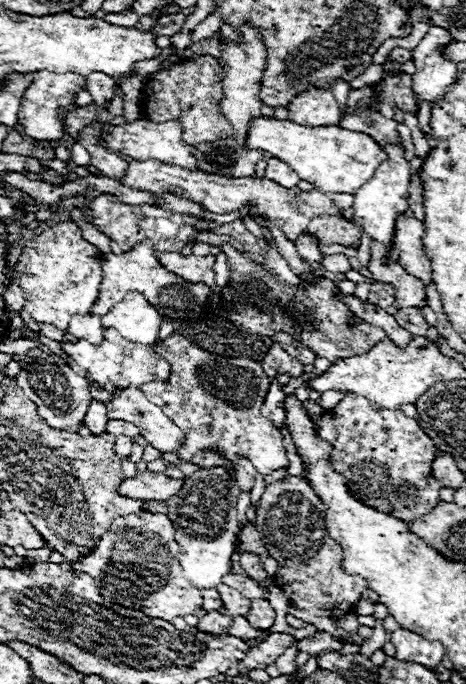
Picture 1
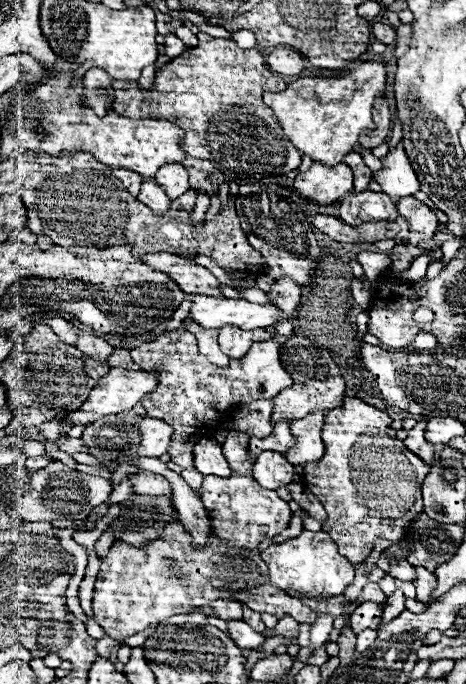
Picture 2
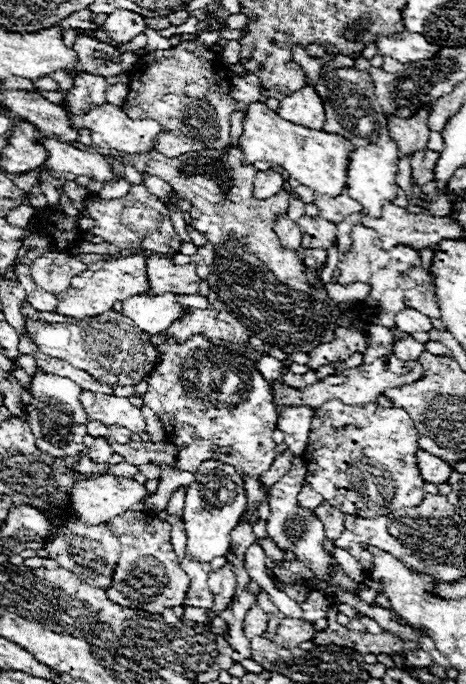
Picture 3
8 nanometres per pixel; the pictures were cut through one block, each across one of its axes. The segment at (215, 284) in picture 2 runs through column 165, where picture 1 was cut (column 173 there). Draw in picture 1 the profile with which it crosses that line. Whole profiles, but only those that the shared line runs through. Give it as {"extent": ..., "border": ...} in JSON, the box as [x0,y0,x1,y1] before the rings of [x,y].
{"extent":[156,252,216,288],"border":[[[158,252],[156,256],[158,256],[160,264],[164,268],[168,268],[170,272],[174,272],[176,276],[180,276],[188,282],[194,282],[194,284],[204,282],[210,288],[216,286],[216,280],[214,280],[216,274],[212,270],[216,256],[212,256],[212,254],[210,256],[194,256],[194,254],[182,256],[180,252],[164,252],[164,254]]]}

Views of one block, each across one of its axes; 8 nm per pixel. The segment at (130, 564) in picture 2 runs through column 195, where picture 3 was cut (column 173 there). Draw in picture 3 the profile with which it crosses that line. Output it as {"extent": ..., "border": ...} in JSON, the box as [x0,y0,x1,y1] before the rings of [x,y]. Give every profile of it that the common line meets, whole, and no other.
{"extent":[106,512,190,614],"border":[[[124,512],[110,520],[116,536],[120,536],[120,560],[112,572],[112,588],[106,596],[126,608],[162,614],[166,608],[184,604],[190,578],[178,564],[178,556],[170,542],[170,524],[146,512]]]}

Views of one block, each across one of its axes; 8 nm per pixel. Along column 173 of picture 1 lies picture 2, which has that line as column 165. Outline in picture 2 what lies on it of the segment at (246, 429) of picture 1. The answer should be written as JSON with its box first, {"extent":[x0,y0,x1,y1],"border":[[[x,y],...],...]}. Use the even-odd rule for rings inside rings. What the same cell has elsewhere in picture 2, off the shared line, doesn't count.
{"extent":[130,328,292,468],"border":[[[186,328],[166,332],[152,342],[144,342],[138,348],[134,348],[130,356],[142,370],[152,368],[160,372],[160,382],[156,390],[148,392],[148,396],[142,398],[142,404],[148,416],[154,416],[172,424],[174,436],[172,436],[168,454],[172,456],[172,462],[180,464],[182,468],[194,466],[192,450],[194,450],[194,444],[202,438],[202,424],[212,424],[218,420],[220,412],[240,408],[242,404],[250,404],[252,400],[274,398],[276,392],[292,384],[292,376],[280,364],[280,342],[274,338],[260,344],[252,344],[250,352],[244,358],[230,360],[230,366],[222,370],[210,364],[206,356],[200,354],[196,338]],[[186,356],[194,360],[182,362],[182,358]],[[182,364],[186,364],[186,378],[182,382],[184,386],[182,386],[182,398],[180,398],[180,374],[184,368]]]}

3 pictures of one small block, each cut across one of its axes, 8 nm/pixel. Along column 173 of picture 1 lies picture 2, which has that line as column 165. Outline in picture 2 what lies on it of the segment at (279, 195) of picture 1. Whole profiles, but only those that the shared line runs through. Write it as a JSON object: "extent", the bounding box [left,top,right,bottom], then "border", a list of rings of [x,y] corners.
{"extent":[156,164,190,200],"border":[[[166,164],[156,172],[156,182],[164,188],[164,192],[170,196],[170,200],[182,196],[186,190],[190,190],[188,184],[188,170],[182,164]]]}

